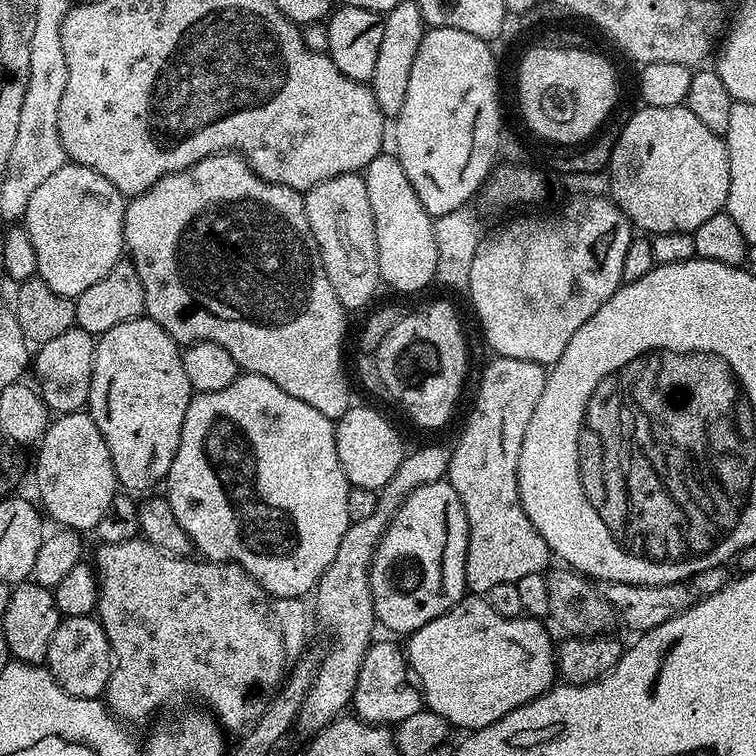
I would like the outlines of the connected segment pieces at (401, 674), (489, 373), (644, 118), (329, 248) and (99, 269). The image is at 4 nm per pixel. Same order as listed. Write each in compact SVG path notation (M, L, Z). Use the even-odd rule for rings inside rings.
M377 639L368 647L366 658L362 658L362 670L358 670L351 707L356 708L355 715L359 719L381 726L398 725L410 718L410 714L422 711L420 689L410 679L408 657L401 645L399 648L392 640Z
M504 356L494 360L480 380L480 389L476 392L468 425L461 430L456 448L451 449L452 457L446 477L462 502L462 510L466 510L466 588L472 594L486 594L493 586L499 586L502 582L516 584L526 578L526 574L543 573L549 567L548 560L550 561L549 546L542 534L534 530L534 522L526 518L526 510L522 510L518 494L518 454L522 454L522 438L526 434L526 426L530 426L530 418L534 418L534 406L538 406L538 398L542 398L548 372L545 365L534 361Z
M640 106L622 125L606 176L611 201L631 225L644 234L693 233L702 222L725 211L730 194L725 137L714 134L686 106Z
M351 172L326 178L318 186L303 193L306 206L306 222L310 222L310 234L318 246L326 278L338 294L345 310L367 309L376 291L382 288L378 270L378 240L374 234L374 214L370 211L370 197L366 194L363 175Z
M66 162L34 190L30 197L30 206L26 206L26 214L22 217L23 227L28 229L30 242L34 242L34 254L38 254L39 279L50 286L58 294L75 298L82 290L94 286L98 278L106 278L110 274L110 266L122 259L125 251L124 243L124 210L125 197L102 174L90 170L81 164Z

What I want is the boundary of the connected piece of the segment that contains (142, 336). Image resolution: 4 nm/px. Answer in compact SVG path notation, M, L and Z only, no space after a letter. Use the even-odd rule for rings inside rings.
M141 318L122 322L100 333L96 340L94 370L86 411L94 418L98 430L102 430L102 438L106 438L106 446L114 462L116 483L121 489L132 494L147 493L152 490L147 488L154 487L159 480L161 483L167 477L178 450L182 422L193 395L190 378L186 378L186 370L182 366L181 345L172 340L170 334L166 334L166 330L158 326L158 322Z

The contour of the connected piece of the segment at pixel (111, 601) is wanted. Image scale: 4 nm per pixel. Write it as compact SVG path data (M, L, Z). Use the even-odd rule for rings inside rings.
M143 538L117 544L100 544L97 549L94 569L96 579L100 582L100 597L96 603L96 612L100 625L106 630L106 636L112 646L112 673L108 679L106 693L109 712L121 721L132 725L138 723L139 720L150 719L155 712L160 712L163 708L178 703L179 700L188 700L193 696L196 700L205 700L208 703L205 704L207 711L216 717L221 728L229 733L243 733L263 714L264 707L272 701L276 689L280 687L286 675L284 643L280 637L280 629L274 623L274 617L270 611L270 597L264 587L245 568L239 568L236 564L213 562L207 558L192 560L193 558L171 556L158 550Z

